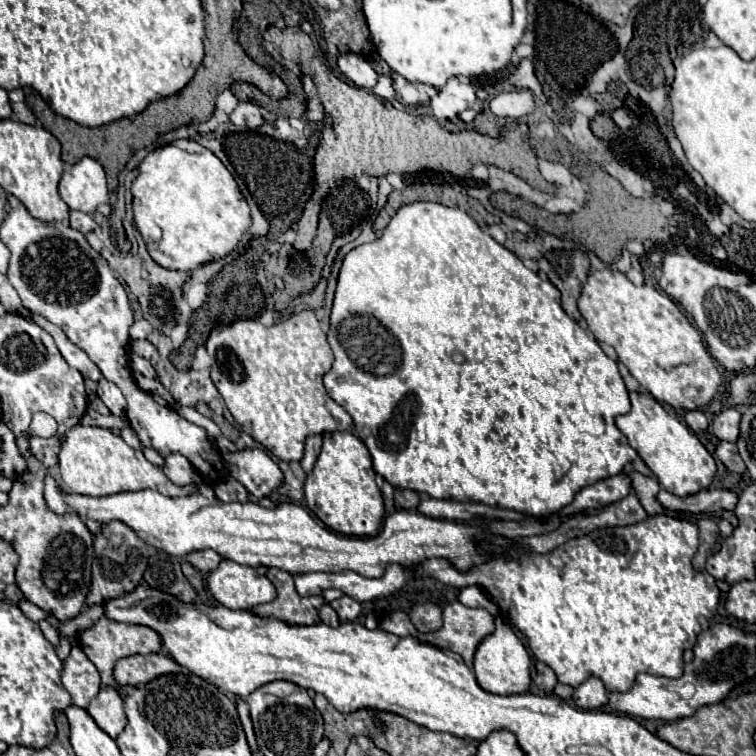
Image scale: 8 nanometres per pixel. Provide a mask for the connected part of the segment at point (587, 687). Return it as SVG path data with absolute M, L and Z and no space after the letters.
M590 677L574 691L572 699L580 709L598 709L608 703L608 691L598 677Z

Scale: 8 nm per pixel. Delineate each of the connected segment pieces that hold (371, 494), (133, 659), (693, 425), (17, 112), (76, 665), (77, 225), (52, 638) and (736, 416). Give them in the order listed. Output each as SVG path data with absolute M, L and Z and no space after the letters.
M332 431L322 437L322 451L304 483L308 509L336 533L352 537L376 535L382 525L384 503L374 481L376 473L372 469L372 457L366 445L348 431Z
M150 653L150 655L130 655L116 663L114 667L114 679L118 685L142 685L148 683L160 675L168 673L180 673L180 665L162 653Z
M688 411L686 413L686 423L688 423L688 427L692 429L692 431L706 431L708 429L708 419L706 419L706 415L702 413L702 411Z
M12 103L12 111L14 111L14 117L18 117L22 123L36 125L36 117L34 117L34 113L26 107L26 103Z
M74 645L70 657L64 663L62 685L72 695L72 703L86 709L88 703L100 691L100 675L94 663L84 655L84 651Z
M70 211L70 227L82 233L90 233L96 227L96 221L92 219L92 215L80 213L80 211Z
M42 619L38 625L40 625L40 631L44 633L44 637L46 637L46 639L48 639L48 641L50 641L54 647L56 647L56 645L58 645L58 641L60 641L58 631L56 631L56 629L54 629L54 627L52 627L48 621L44 621L44 619Z
M734 407L724 409L718 415L714 415L712 427L714 427L716 437L734 443L738 439L738 433L740 433L740 417L742 417L740 411L734 411Z

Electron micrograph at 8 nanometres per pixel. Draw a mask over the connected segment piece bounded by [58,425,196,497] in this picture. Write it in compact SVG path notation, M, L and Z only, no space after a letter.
M72 427L66 433L66 443L62 445L62 451L58 455L58 473L60 473L60 487L68 493L78 495L90 495L90 497L102 497L102 495L114 495L122 491L140 491L140 489L154 489L168 497L180 497L190 495L196 489L194 487L176 487L162 469L154 467L142 451L130 449L122 437L114 435L108 429L100 427Z

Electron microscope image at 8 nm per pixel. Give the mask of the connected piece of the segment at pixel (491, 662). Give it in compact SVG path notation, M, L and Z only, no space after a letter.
M496 619L496 631L488 635L476 649L474 655L474 673L478 685L494 695L512 695L512 693L526 693L530 687L531 658L522 645L522 641L514 635L510 625L504 619Z

